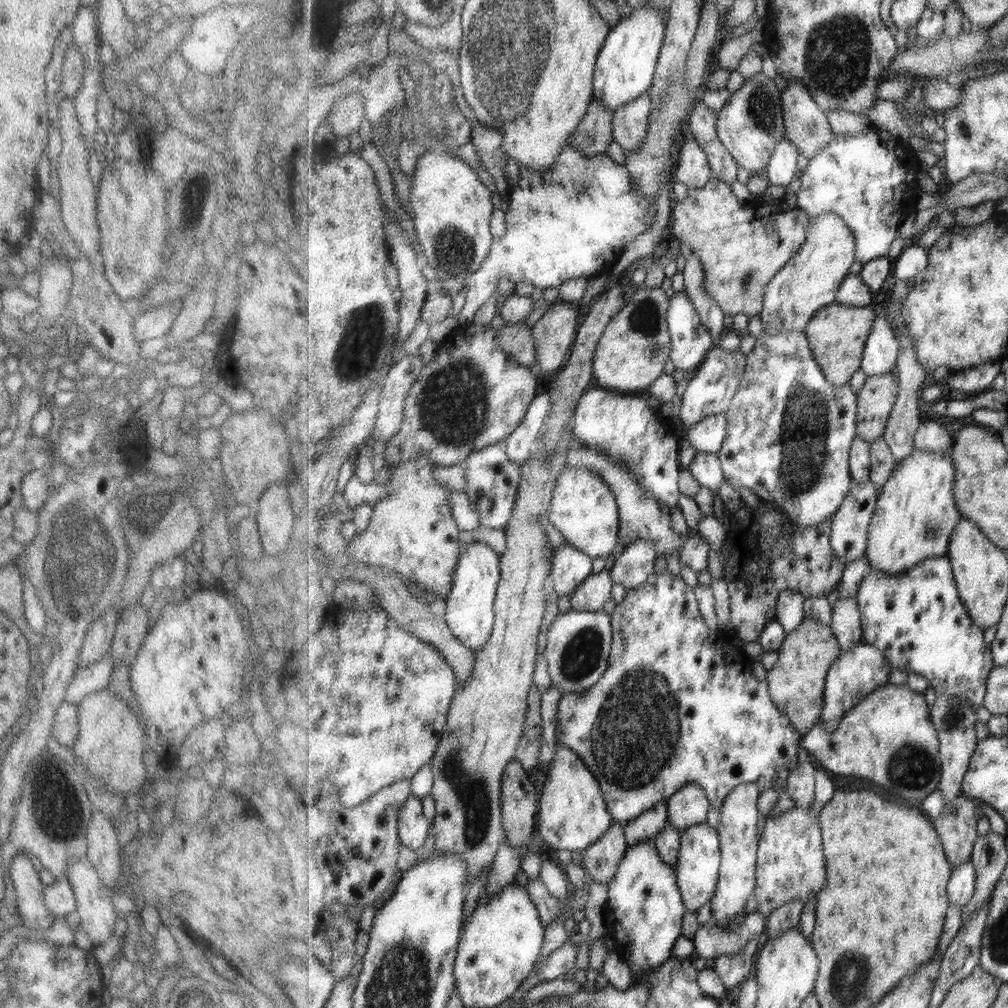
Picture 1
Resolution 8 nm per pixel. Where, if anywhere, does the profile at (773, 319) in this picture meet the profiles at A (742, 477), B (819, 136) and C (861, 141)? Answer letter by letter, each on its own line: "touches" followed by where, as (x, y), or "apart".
A: touches (794, 330)
B: apart
C: touches (844, 222)

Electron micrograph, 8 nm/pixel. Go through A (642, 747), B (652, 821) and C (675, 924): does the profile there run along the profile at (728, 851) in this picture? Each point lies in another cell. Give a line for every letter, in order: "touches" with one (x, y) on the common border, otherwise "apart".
A: touches (734, 788)
B: apart
C: apart

